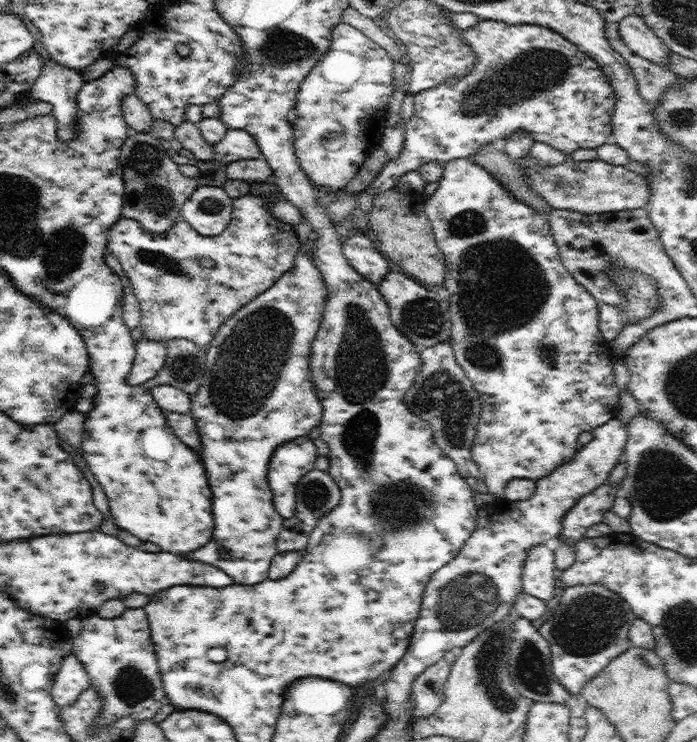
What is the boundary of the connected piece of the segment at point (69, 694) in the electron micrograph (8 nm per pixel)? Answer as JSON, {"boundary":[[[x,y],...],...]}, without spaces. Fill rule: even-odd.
{"boundary":[[[73,652],[64,656],[52,686],[51,695],[54,703],[59,707],[71,705],[72,702],[76,702],[80,692],[90,687],[86,668],[78,657]]]}

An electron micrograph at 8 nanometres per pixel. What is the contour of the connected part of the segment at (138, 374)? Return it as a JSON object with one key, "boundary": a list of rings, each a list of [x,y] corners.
{"boundary":[[[143,337],[135,344],[136,354],[128,380],[132,386],[142,385],[158,376],[166,362],[166,343],[154,342]]]}

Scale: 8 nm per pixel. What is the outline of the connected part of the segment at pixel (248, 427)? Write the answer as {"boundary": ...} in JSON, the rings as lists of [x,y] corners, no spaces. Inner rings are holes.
{"boundary":[[[300,246],[294,257],[294,266],[274,286],[228,318],[206,350],[204,376],[195,398],[191,400],[191,412],[202,442],[199,454],[213,494],[212,516],[216,526],[212,542],[200,550],[186,553],[184,558],[216,566],[236,584],[258,584],[266,580],[272,559],[279,553],[277,541],[285,518],[274,508],[272,489],[268,485],[269,463],[275,448],[294,438],[307,436],[322,421],[322,402],[310,379],[310,354],[322,322],[326,294],[324,277],[310,257],[310,250]]]}

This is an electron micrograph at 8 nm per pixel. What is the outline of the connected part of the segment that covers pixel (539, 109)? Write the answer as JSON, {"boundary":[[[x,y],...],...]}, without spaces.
{"boundary":[[[480,19],[480,21],[471,28],[461,30],[462,40],[468,44],[471,48],[471,52],[475,55],[476,63],[474,67],[470,69],[470,73],[466,73],[464,77],[454,77],[450,81],[446,81],[438,86],[430,87],[426,90],[421,90],[414,95],[414,114],[412,118],[409,118],[408,124],[406,124],[406,134],[404,134],[404,146],[400,152],[400,158],[396,160],[388,161],[381,171],[376,175],[372,183],[363,190],[371,195],[378,195],[396,187],[400,176],[404,176],[406,172],[410,170],[418,171],[420,166],[432,160],[438,160],[438,162],[445,162],[456,160],[457,158],[472,159],[472,156],[480,150],[478,146],[486,146],[494,142],[494,140],[507,140],[516,132],[524,132],[530,134],[534,138],[534,142],[544,142],[556,150],[560,150],[562,154],[566,154],[567,160],[572,159],[572,153],[580,148],[598,148],[604,143],[611,141],[612,125],[611,116],[614,112],[616,104],[616,92],[612,88],[612,84],[608,82],[608,78],[604,76],[604,72],[600,65],[598,65],[592,58],[589,58],[586,54],[583,54],[575,44],[572,44],[567,38],[564,38],[561,34],[554,32],[552,29],[546,27],[540,27],[533,24],[508,24],[502,21],[493,21],[490,19]]]}

